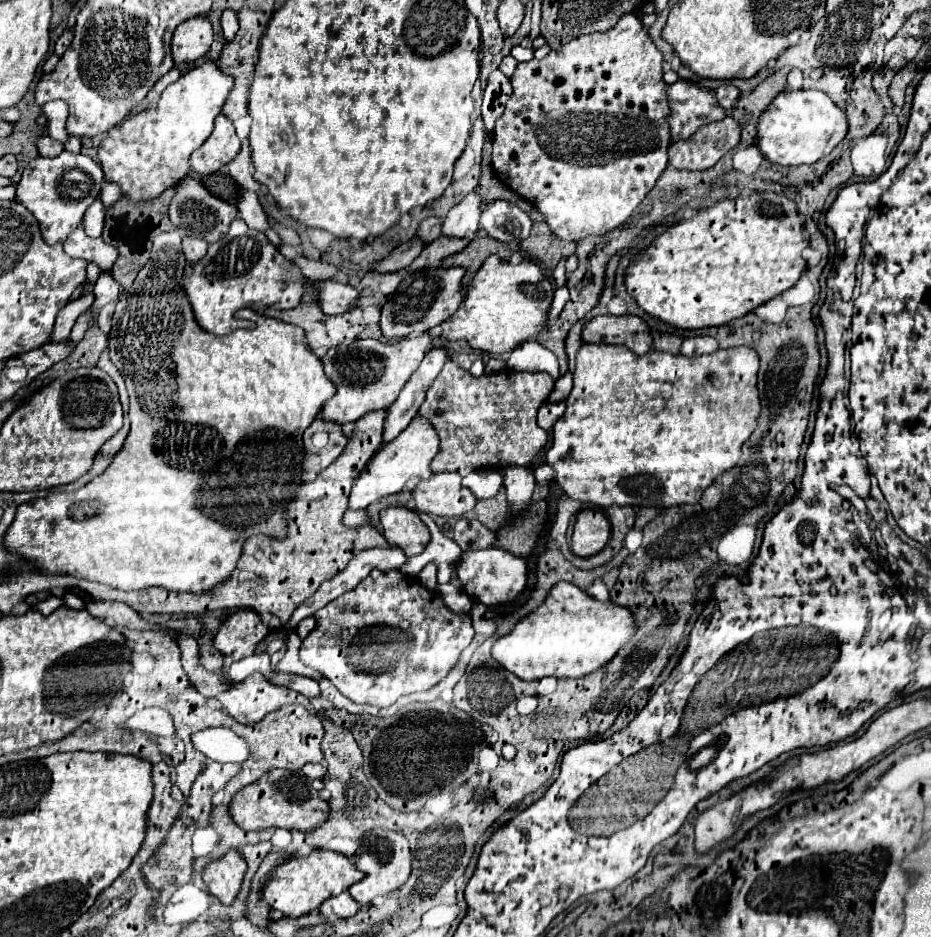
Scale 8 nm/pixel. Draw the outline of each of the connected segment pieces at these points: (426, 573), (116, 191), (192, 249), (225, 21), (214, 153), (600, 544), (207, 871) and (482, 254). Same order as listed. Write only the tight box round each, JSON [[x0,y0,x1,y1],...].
[[416,563,438,591],[100,183,122,207],[184,237,208,265],[222,9,238,41],[190,115,240,177],[570,523,610,557],[202,849,246,905],[442,231,514,277]]

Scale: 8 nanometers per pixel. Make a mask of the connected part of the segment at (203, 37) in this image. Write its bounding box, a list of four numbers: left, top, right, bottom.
[172,17,212,67]

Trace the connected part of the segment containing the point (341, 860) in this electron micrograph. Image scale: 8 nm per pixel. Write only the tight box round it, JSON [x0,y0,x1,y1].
[262,849,362,917]

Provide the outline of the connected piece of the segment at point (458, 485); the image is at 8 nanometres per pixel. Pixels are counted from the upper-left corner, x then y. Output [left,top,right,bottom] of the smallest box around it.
[412,471,476,517]

